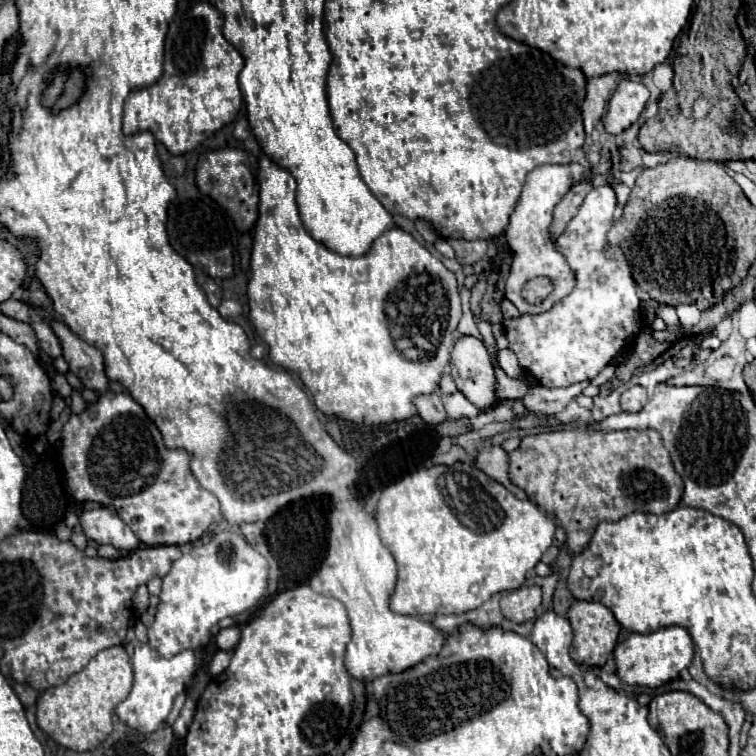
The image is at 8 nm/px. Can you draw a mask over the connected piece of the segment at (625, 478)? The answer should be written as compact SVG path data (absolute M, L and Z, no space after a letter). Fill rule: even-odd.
M562 429L538 435L522 437L518 449L508 455L510 483L520 487L530 501L540 509L556 515L558 523L566 531L566 549L578 555L590 541L600 521L618 521L634 511L664 513L672 511L682 497L682 479L674 471L668 451L662 445L660 433L652 429L644 431L590 431L590 429ZM634 467L640 467L640 479Z

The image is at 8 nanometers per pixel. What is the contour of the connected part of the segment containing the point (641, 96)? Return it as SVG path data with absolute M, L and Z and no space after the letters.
M622 79L608 103L608 113L604 121L606 131L616 135L628 129L644 111L648 99L650 99L650 91L642 83Z

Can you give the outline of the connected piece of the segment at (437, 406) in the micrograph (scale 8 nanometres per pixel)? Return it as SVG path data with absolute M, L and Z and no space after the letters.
M436 393L418 395L418 397L414 397L414 405L416 405L416 411L422 417L422 421L426 421L430 425L438 425L438 423L446 421L446 411L442 407L440 395L438 397L436 397Z

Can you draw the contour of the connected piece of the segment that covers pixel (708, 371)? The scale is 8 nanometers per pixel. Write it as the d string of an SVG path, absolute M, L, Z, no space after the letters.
M734 329L732 335L716 351L712 351L704 363L698 363L698 367L694 367L692 371L672 377L666 383L674 387L686 387L686 385L722 387L748 395L748 387L742 377L746 365L748 365L746 339L740 335L738 329Z

